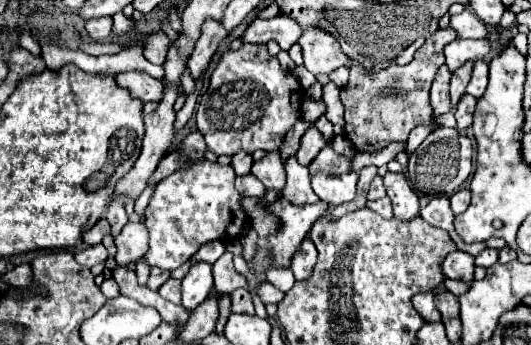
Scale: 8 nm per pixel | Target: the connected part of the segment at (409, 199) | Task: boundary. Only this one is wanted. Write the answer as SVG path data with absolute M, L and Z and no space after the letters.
M387 172L383 182L387 188L387 196L393 202L395 218L399 218L399 220L415 218L419 214L419 196L413 192L407 178L403 174Z

